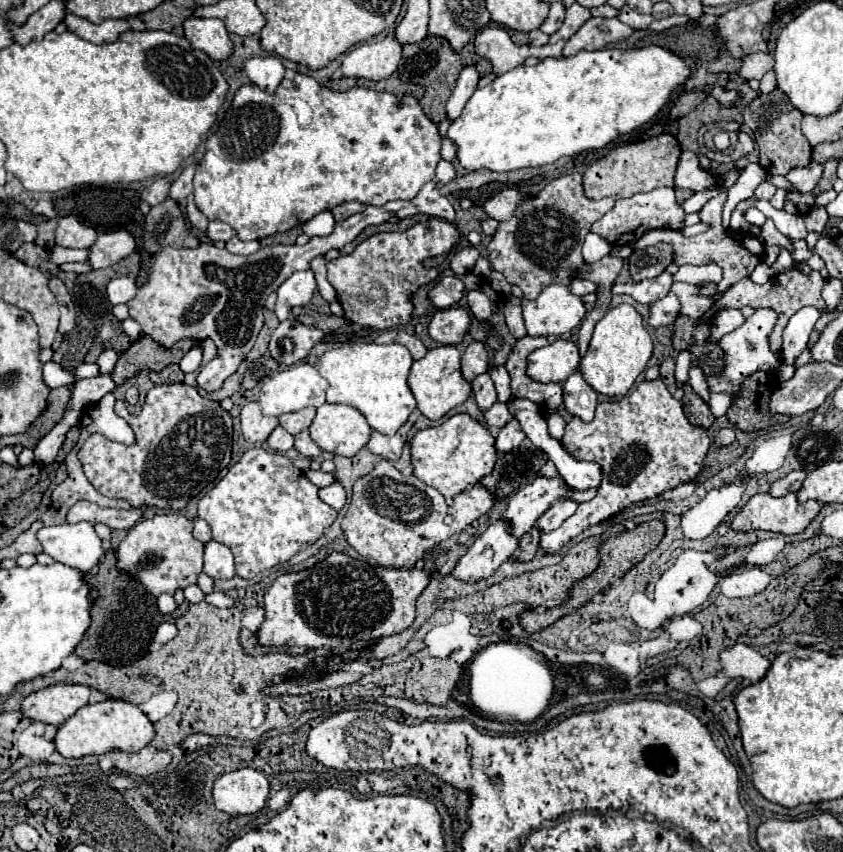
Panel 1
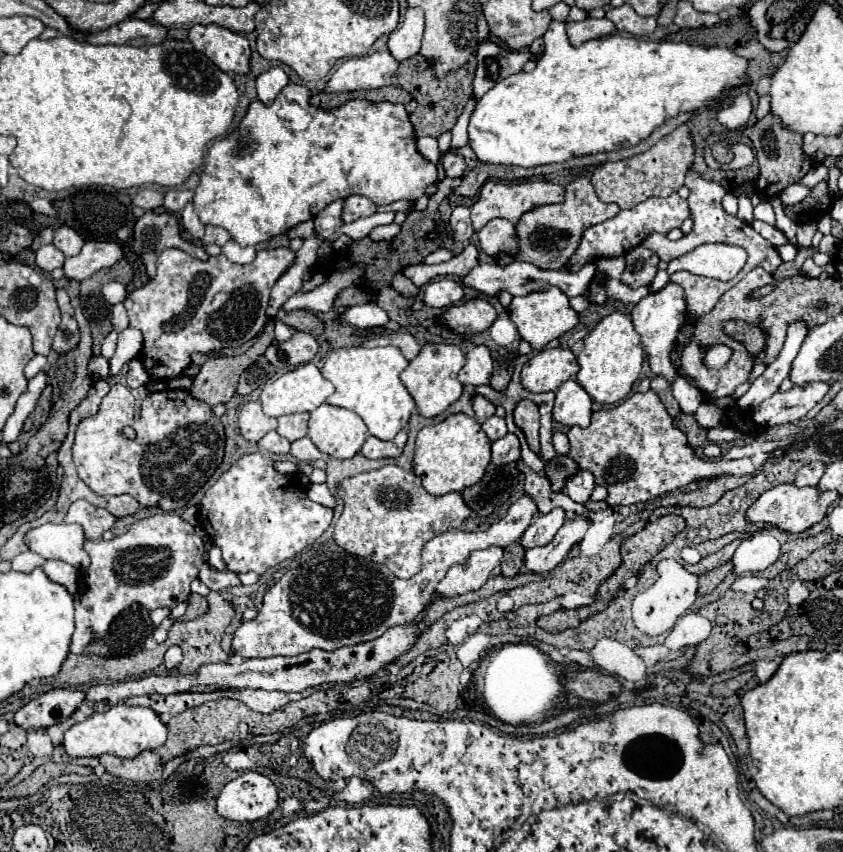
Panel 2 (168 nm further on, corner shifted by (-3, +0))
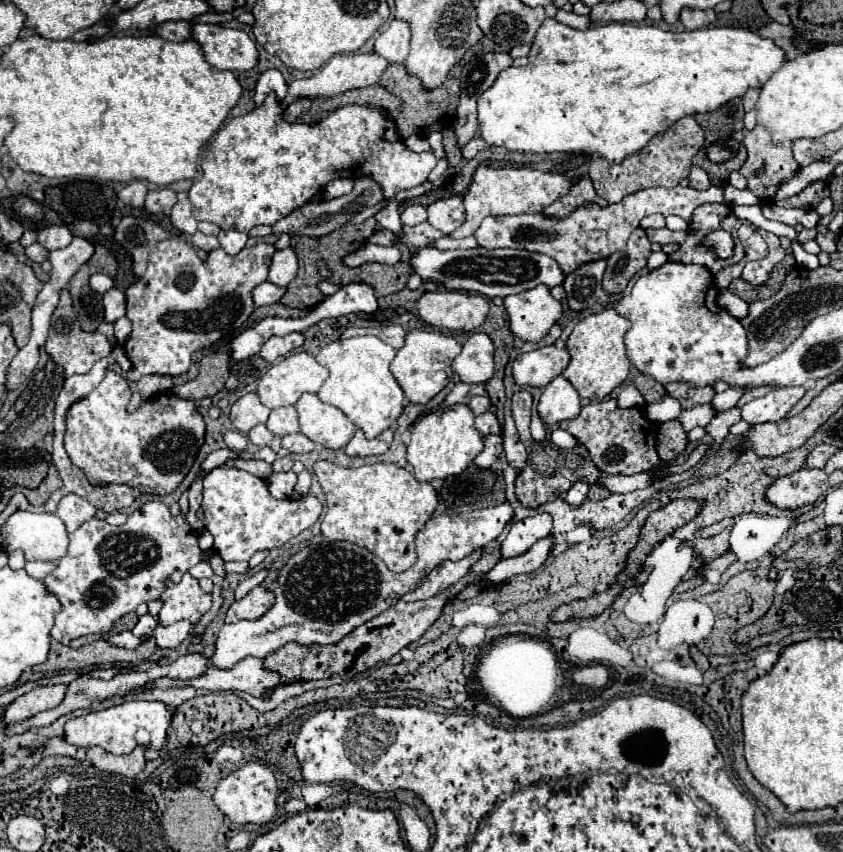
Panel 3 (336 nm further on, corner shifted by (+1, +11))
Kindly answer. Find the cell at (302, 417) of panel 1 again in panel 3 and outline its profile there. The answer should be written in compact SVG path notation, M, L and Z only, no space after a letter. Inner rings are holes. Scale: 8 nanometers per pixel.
M294 407L272 409L272 413L270 413L268 421L266 421L266 427L278 437L296 433L298 431L298 413L296 413L296 409Z

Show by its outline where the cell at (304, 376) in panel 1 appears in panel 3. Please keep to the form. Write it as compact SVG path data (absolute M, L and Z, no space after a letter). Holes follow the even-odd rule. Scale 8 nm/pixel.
M292 353L272 365L258 383L258 397L268 409L294 405L302 393L318 393L328 377L314 355Z

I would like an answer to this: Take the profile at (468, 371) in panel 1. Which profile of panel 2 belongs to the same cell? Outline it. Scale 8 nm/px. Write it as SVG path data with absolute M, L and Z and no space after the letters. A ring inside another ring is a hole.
M476 346L466 354L466 364L458 374L458 380L462 384L488 384L492 376L492 356L486 346Z

